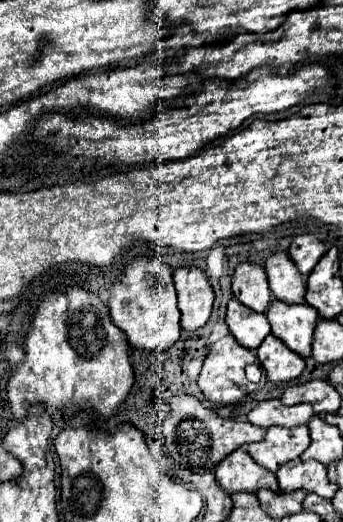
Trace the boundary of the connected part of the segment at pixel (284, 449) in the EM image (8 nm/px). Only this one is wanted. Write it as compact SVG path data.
M306 425L286 429L272 427L266 431L266 437L260 443L246 445L250 457L264 469L276 473L286 461L298 459L310 445L310 433Z

